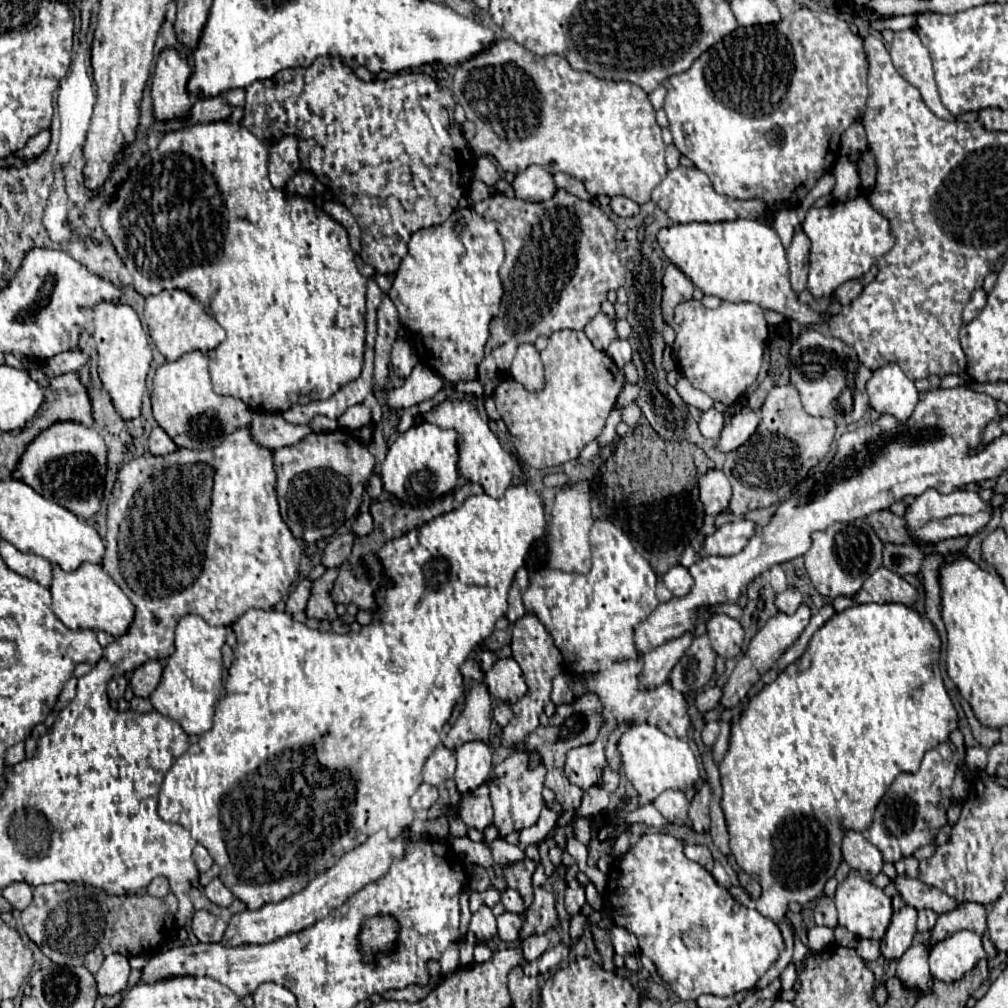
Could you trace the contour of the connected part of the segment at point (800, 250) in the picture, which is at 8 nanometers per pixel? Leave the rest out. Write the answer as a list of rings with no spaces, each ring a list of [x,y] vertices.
[[[797,231],[787,255],[789,255],[789,269],[791,269],[791,285],[797,293],[801,293],[807,285],[807,273],[809,273],[809,249],[811,249],[811,239],[807,239],[805,231]]]

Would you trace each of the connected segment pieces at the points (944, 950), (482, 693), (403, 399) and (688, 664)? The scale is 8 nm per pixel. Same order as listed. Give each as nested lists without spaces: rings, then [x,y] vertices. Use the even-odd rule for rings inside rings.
[[[957,931],[929,951],[931,975],[943,983],[955,983],[973,971],[987,953],[981,937],[973,931]]]
[[[475,683],[475,685],[467,691],[465,707],[463,707],[459,719],[455,721],[455,725],[451,727],[451,731],[447,733],[447,737],[443,739],[443,743],[445,743],[447,747],[457,747],[457,745],[463,745],[463,743],[467,743],[467,741],[485,741],[485,743],[491,747],[489,727],[491,727],[491,697],[489,697],[489,691],[487,691],[485,683]]]
[[[417,365],[415,371],[405,379],[401,387],[387,391],[385,401],[391,411],[399,411],[399,409],[407,409],[411,405],[431,399],[441,389],[443,389],[443,379],[435,371],[423,365]]]
[[[699,635],[693,639],[691,647],[679,659],[669,675],[669,683],[681,693],[695,693],[705,687],[713,677],[715,667],[715,651],[709,645],[707,635]]]

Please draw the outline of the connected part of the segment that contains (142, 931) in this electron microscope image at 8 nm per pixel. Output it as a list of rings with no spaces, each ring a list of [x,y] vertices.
[[[51,883],[51,885],[39,885],[33,889],[33,903],[21,913],[23,927],[29,935],[29,939],[57,965],[77,967],[83,965],[91,973],[97,973],[103,959],[111,953],[121,953],[125,957],[139,957],[147,953],[149,947],[155,947],[163,935],[167,933],[167,927],[173,923],[177,913],[177,899],[173,893],[169,893],[165,899],[151,897],[147,893],[139,895],[123,895],[123,897],[111,897],[105,891],[91,887],[91,885],[79,885],[79,883]]]

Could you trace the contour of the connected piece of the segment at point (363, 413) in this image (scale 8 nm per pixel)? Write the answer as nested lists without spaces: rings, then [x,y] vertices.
[[[363,403],[349,407],[349,409],[337,419],[339,427],[343,427],[343,429],[347,429],[347,431],[363,429],[363,427],[367,427],[371,421],[373,421],[373,419],[371,419],[371,409],[365,407]]]

